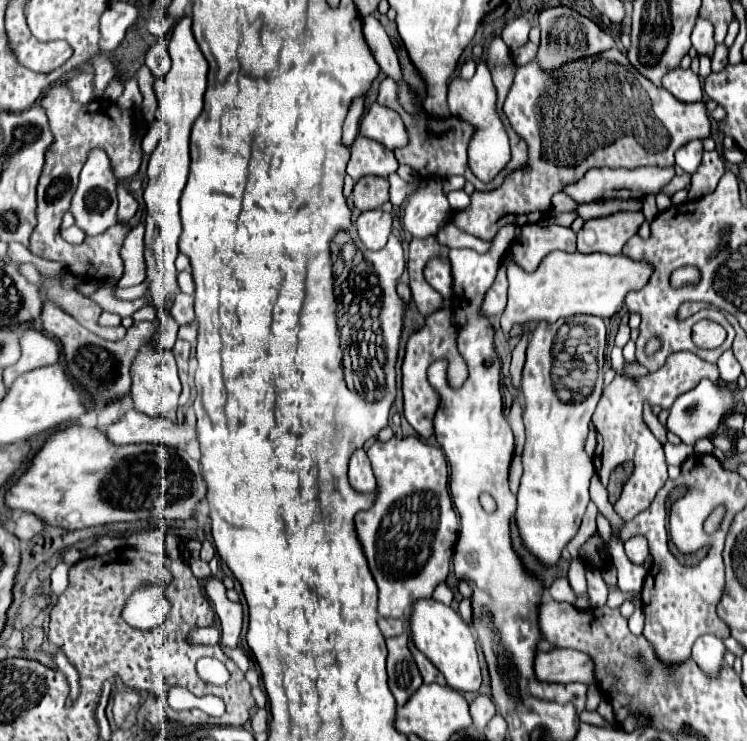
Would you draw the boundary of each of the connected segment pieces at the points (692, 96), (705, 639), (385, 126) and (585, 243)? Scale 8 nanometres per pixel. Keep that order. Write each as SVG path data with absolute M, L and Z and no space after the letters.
M676 67L674 71L666 73L662 79L662 87L668 89L676 99L680 99L684 103L694 103L694 101L702 99L700 79L690 69Z
M702 635L692 647L692 659L704 673L716 675L722 667L724 651L726 651L726 647L724 647L722 639L718 639L716 635Z
M372 103L366 115L362 117L360 135L374 139L388 149L404 147L408 143L408 133L400 115L378 103Z
M620 211L608 217L588 219L578 231L578 251L616 255L622 251L624 243L636 235L642 221L644 215L640 211Z

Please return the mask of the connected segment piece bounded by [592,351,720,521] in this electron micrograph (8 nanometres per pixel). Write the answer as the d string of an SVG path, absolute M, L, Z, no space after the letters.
M680 351L680 353L670 355L670 359L658 371L648 373L648 375L638 377L638 379L616 377L604 389L602 399L598 403L598 409L594 411L594 417L592 417L592 421L596 425L596 433L598 433L598 447L596 447L596 453L594 453L594 467L596 467L596 473L602 481L602 475L610 475L612 469L616 469L616 465L633 462L633 473L623 487L616 505L614 505L614 511L624 521L630 521L640 511L650 507L650 503L656 497L656 491L660 487L664 487L664 483L668 479L662 445L658 443L658 439L652 435L652 431L648 429L648 425L642 419L644 403L669 409L680 393L690 391L704 377L708 377L712 381L718 381L718 377L720 377L718 367L712 365L712 363L706 363L704 359L700 359L694 353Z

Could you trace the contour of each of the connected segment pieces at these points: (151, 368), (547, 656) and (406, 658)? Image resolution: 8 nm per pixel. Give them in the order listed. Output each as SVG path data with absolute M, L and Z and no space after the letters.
M156 337L144 343L134 359L132 367L132 389L130 397L134 403L134 409L148 415L148 417L170 417L176 413L176 403L180 397L180 379L176 371L174 353L170 349L156 349Z
M552 649L552 651L538 651L536 653L536 659L534 659L534 673L536 673L536 679L542 681L542 683L574 683L574 681L580 681L580 683L592 683L594 681L594 665L592 665L592 659L582 653L582 651L576 651L576 649Z
M408 635L386 639L388 647L388 685L398 705L404 705L406 699L422 685L420 671L414 663L414 657L408 649Z

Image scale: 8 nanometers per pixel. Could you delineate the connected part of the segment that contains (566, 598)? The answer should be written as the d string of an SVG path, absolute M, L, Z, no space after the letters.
M560 577L560 579L556 579L556 581L552 583L552 587L550 587L550 597L556 599L556 601L570 603L570 605L576 603L576 595L574 595L570 583L568 583L564 577Z

